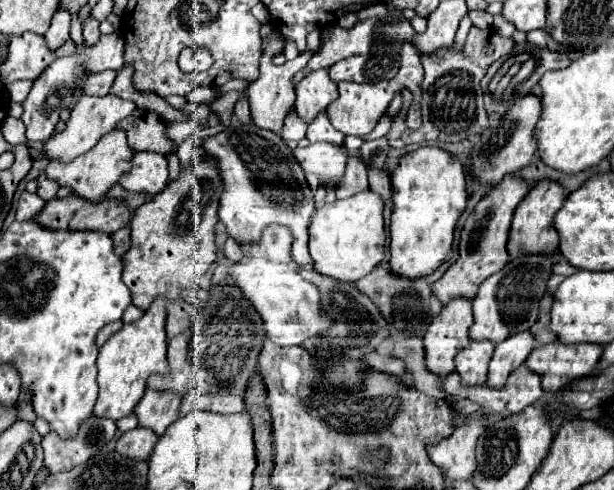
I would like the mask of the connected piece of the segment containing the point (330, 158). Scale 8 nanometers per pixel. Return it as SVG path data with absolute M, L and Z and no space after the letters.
M314 142L306 148L294 148L292 154L304 172L312 172L328 182L338 182L344 176L348 156L342 152L342 146Z

